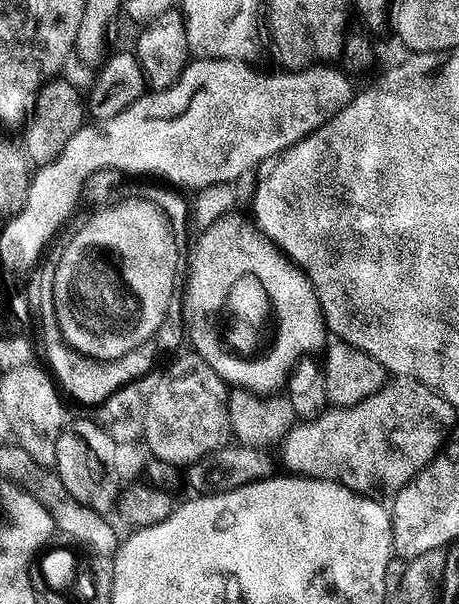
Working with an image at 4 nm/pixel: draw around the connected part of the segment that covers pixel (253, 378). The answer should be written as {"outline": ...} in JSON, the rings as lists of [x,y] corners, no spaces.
{"outline":[[[236,215],[218,218],[218,222],[203,229],[191,245],[192,257],[186,260],[188,272],[183,291],[186,336],[196,347],[193,348],[195,355],[205,360],[225,384],[272,394],[287,385],[288,375],[299,360],[311,357],[325,347],[324,312],[308,275],[249,217],[247,220]]]}

